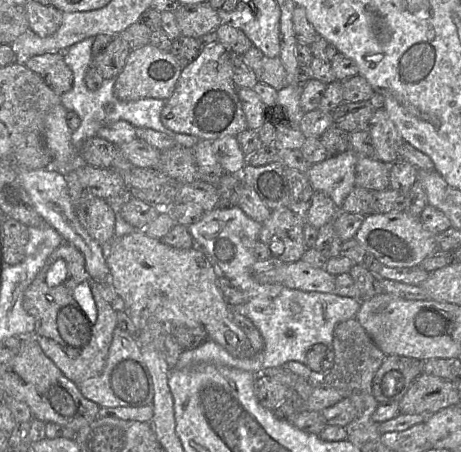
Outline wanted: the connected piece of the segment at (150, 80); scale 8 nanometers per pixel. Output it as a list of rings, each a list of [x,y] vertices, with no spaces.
[[[151,44],[131,50],[123,70],[115,78],[114,95],[123,102],[146,98],[166,101],[173,94],[182,69],[170,51],[160,50]]]

